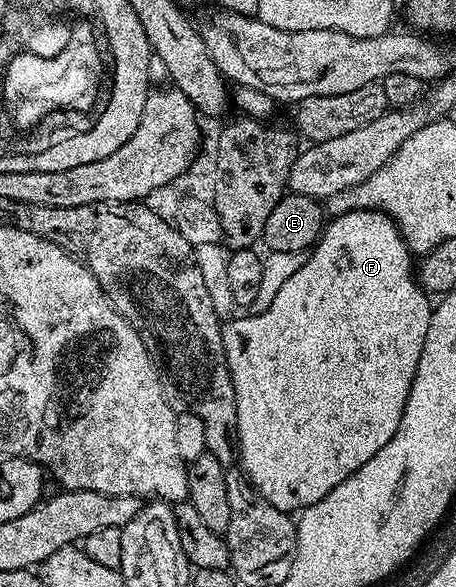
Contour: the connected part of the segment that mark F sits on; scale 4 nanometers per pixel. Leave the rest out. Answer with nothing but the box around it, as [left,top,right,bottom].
[221,211,433,513]

